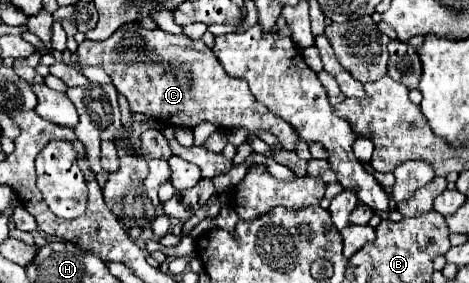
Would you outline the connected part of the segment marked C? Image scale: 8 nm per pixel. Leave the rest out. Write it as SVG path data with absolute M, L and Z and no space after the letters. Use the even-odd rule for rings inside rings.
M124 24L104 42L78 44L78 60L80 68L102 68L112 78L116 90L128 98L134 112L190 130L202 122L210 122L224 132L242 128L248 132L248 142L258 132L270 130L284 150L296 150L298 134L294 128L278 120L278 116L270 116L266 106L254 100L246 82L226 76L222 64L202 40L192 40L186 34L168 34L158 28L144 30L140 24Z

